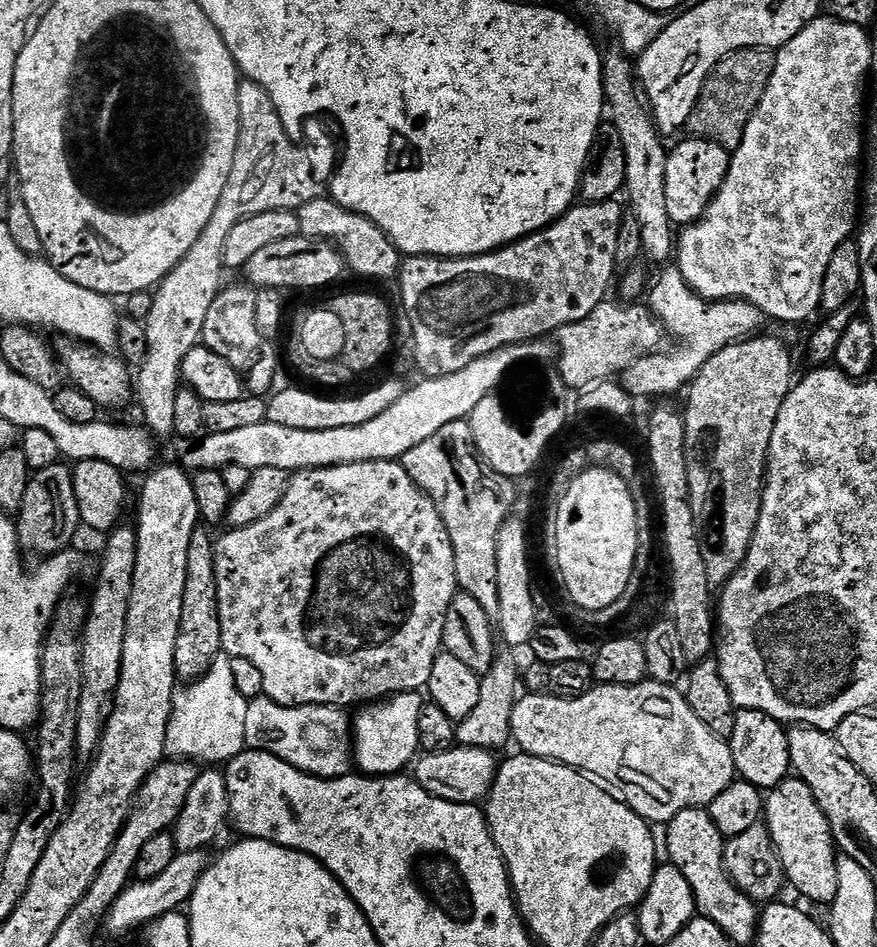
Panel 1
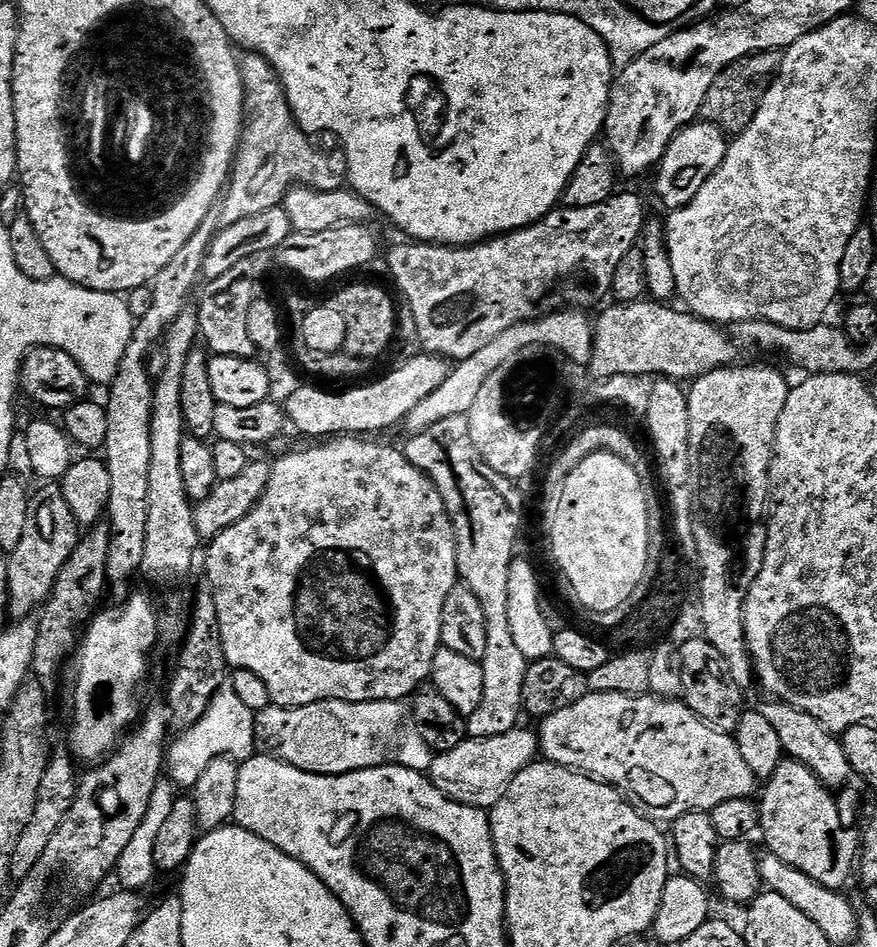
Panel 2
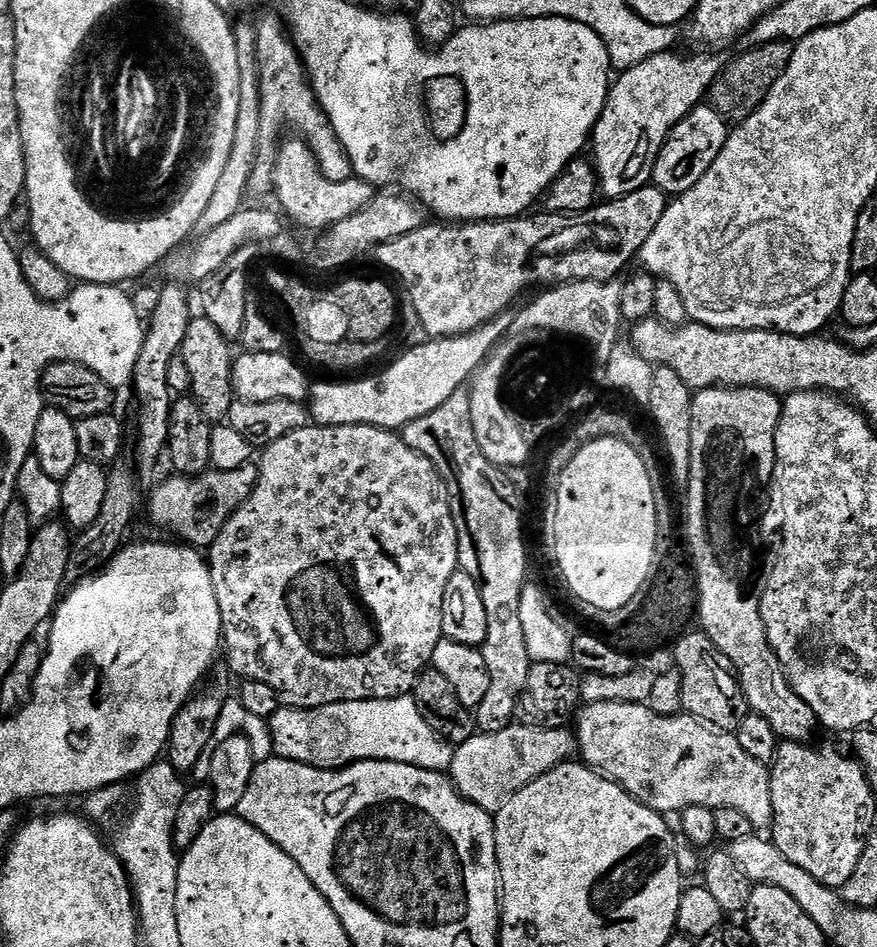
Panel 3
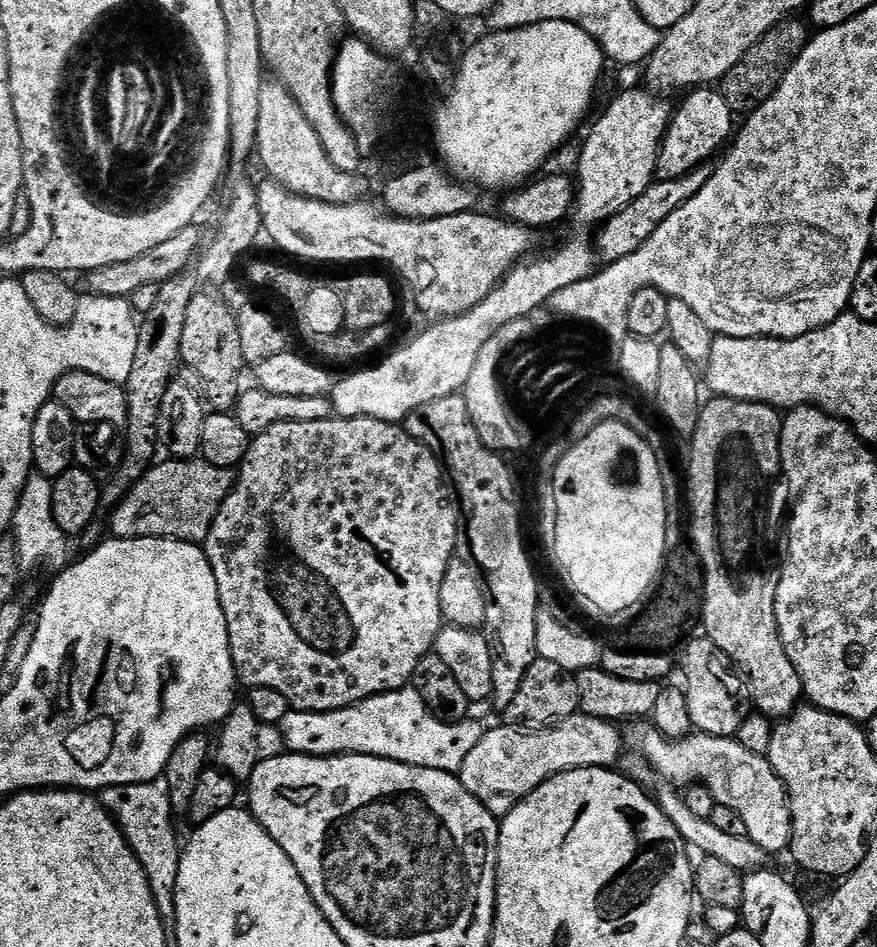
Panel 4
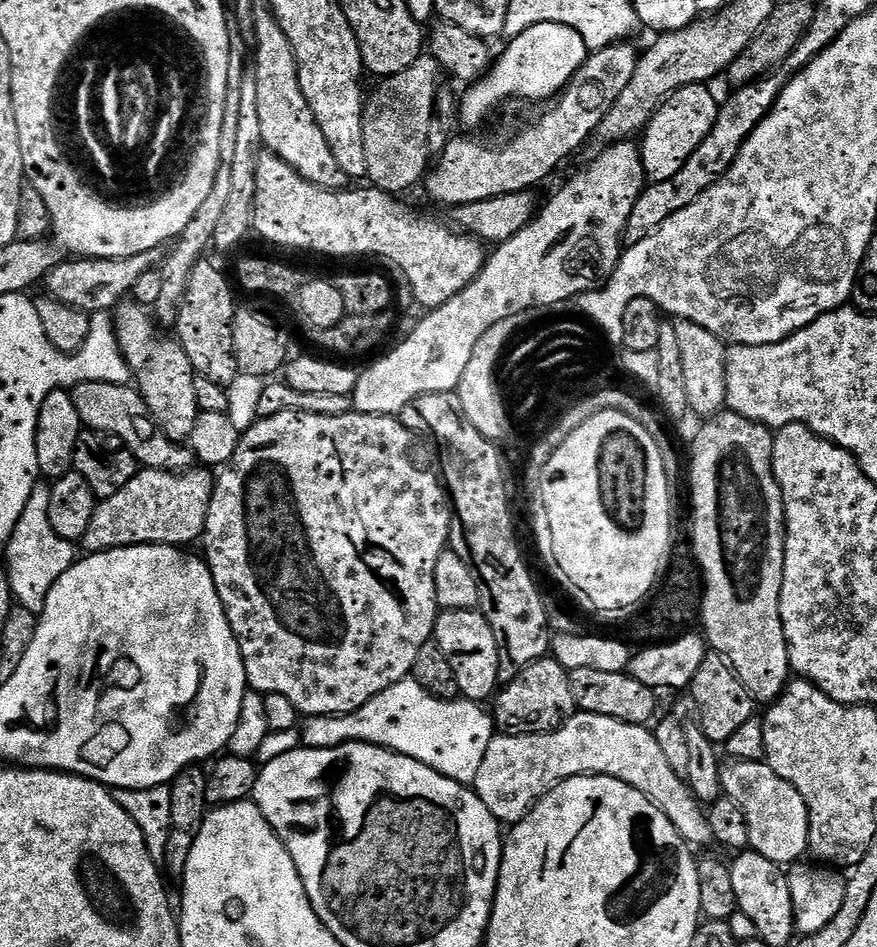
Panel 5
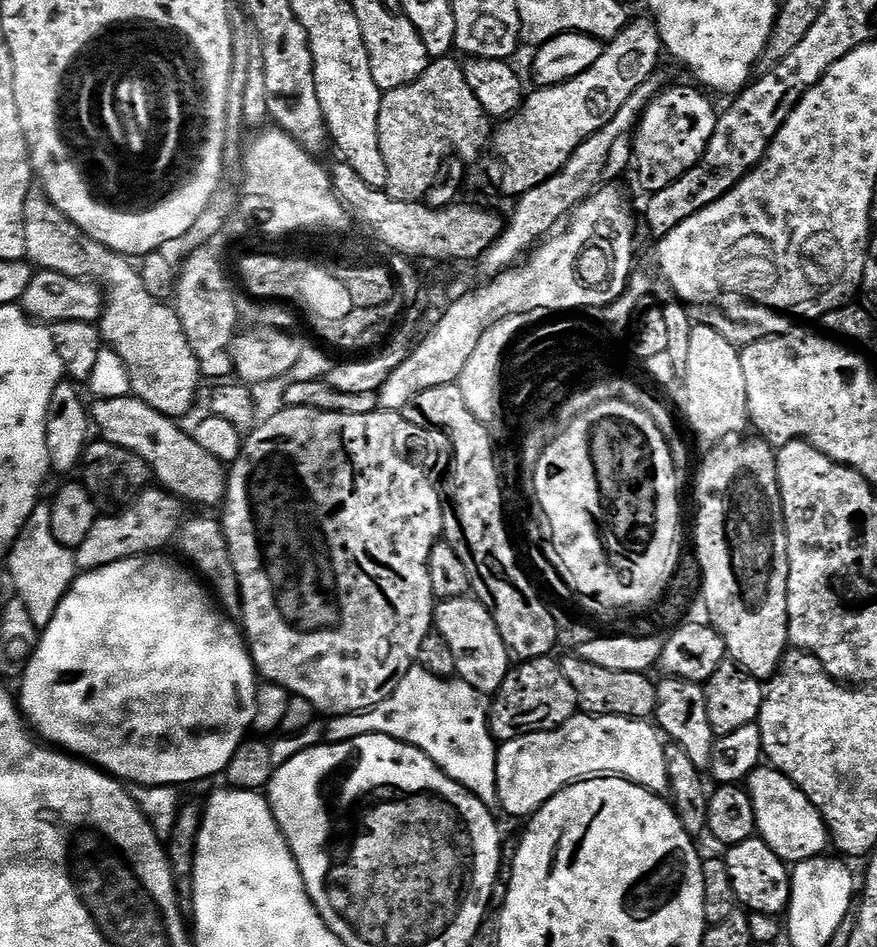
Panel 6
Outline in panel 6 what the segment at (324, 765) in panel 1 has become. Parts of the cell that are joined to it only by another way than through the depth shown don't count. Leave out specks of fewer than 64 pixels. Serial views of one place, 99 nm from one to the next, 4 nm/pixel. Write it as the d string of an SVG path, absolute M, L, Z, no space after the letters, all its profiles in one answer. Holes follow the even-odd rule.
M414 666L396 683L394 694L378 702L378 706L368 708L364 712L331 717L326 724L326 736L333 744L341 744L366 734L386 734L390 738L401 740L403 744L422 750L450 779L461 784L467 792L473 792L483 804L492 806L497 803L498 794L496 785L498 744L492 739L492 731L488 728L489 709L480 700L483 700L481 693L475 692L466 681L435 676L422 667Z

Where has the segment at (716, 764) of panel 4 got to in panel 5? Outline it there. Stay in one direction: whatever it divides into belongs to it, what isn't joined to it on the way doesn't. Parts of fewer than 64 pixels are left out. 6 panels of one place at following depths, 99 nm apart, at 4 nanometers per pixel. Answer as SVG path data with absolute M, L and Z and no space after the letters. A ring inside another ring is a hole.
M732 760L725 763L720 769L720 777L724 795L738 802L738 806L742 806L742 814L746 814L746 822L750 826L751 851L781 866L797 863L803 857L800 855L808 852L808 811L800 791L786 782L786 778L778 778L767 762L759 760Z

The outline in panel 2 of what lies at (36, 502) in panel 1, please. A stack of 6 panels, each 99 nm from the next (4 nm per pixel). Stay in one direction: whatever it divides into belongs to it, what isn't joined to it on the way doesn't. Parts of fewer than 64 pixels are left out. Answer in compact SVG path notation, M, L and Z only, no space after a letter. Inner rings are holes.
M63 494L48 496L40 505L35 505L25 536L18 544L17 550L7 557L8 616L16 619L13 621L27 621L32 611L35 613L48 603L62 566L70 562L70 554L74 554L81 539L82 526L74 518Z

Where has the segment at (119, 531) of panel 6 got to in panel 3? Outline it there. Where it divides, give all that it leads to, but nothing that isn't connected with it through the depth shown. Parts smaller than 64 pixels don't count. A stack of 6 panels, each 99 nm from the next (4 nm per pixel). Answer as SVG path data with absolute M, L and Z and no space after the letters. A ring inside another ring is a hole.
M250 462L238 470L209 470L199 476L172 474L152 492L148 500L148 516L160 528L173 532L185 545L197 550L212 547L226 522L244 504L256 485L257 465Z

